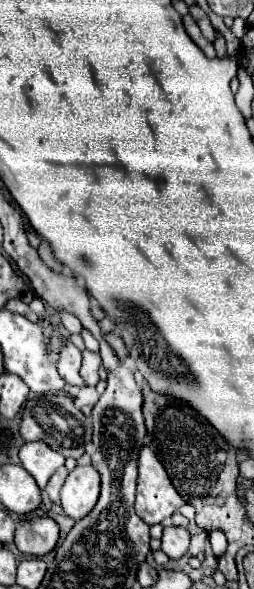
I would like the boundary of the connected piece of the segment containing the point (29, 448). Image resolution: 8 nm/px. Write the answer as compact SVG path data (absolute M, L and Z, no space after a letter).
M42 441L26 443L24 449L20 449L20 461L22 467L36 479L40 489L44 489L54 471L64 465L64 457L54 449L48 449Z

